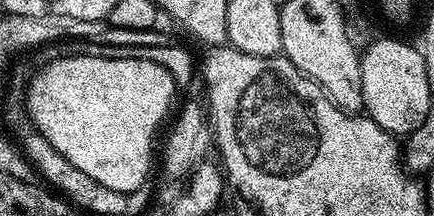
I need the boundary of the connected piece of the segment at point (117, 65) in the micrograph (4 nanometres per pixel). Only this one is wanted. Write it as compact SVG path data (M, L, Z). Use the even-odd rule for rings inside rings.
M70 55L41 65L27 84L26 105L33 123L58 148L62 158L70 160L79 171L118 193L129 195L145 185L152 166L152 137L160 121L172 106L172 93L178 84L150 60L106 60L102 56Z

